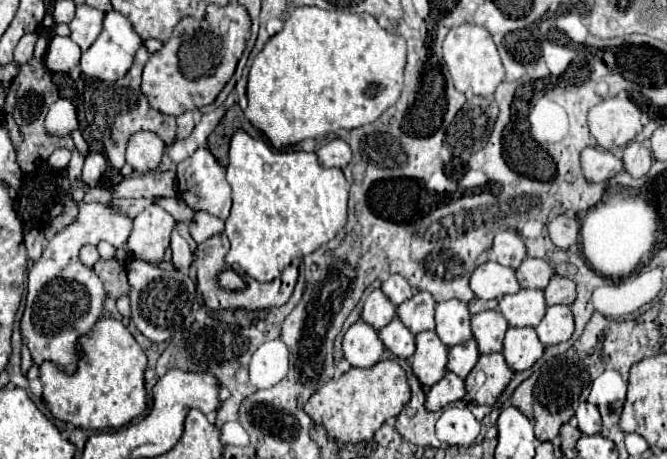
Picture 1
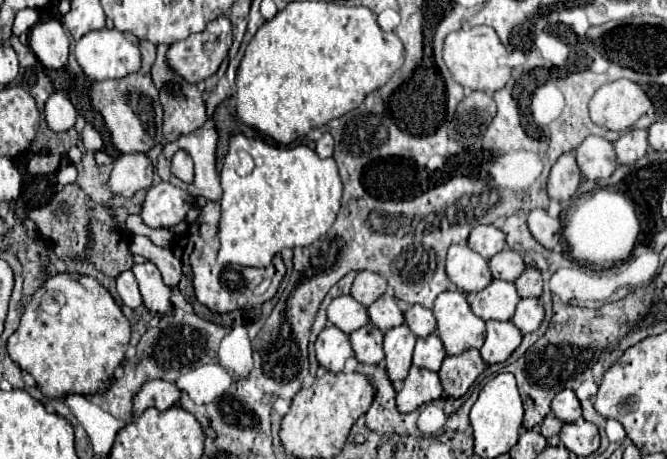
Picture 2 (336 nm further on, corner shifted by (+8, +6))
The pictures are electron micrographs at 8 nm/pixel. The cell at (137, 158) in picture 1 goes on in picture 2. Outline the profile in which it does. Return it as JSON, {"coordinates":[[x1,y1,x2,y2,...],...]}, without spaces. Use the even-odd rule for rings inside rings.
{"coordinates":[[145,153,121,155,109,177,109,191,121,197,133,197,141,189,149,189,153,183,153,165]]}

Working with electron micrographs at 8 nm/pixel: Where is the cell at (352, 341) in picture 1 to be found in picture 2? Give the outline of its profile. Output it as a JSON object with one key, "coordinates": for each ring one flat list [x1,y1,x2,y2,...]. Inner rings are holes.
{"coordinates":[[327,325,315,341,315,355,323,369,335,371,335,373,341,371,345,361,353,357,349,335,339,331,335,325]]}

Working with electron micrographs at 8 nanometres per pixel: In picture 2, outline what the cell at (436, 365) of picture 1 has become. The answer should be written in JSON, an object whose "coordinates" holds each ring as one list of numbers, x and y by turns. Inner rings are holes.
{"coordinates":[[407,325,393,327,385,333,383,349,385,349,385,363,387,375,391,381,403,381,411,367,411,351,415,347,415,335,411,335]]}

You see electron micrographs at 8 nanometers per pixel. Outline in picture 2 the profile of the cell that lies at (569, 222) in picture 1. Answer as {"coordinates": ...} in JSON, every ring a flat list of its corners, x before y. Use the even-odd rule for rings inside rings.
{"coordinates":[[551,200,549,211,533,209,527,217,527,225,535,241,539,241,545,249,555,249,561,243,562,222,560,214,562,207,558,201]]}

